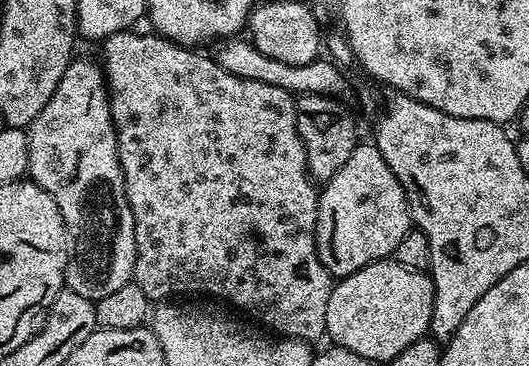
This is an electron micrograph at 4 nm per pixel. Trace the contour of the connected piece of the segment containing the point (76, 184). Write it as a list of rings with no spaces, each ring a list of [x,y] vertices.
[[[71,61],[69,68],[65,68],[65,76],[61,76],[61,84],[57,84],[57,92],[53,92],[53,96],[49,96],[49,104],[45,104],[45,108],[41,108],[37,120],[33,120],[30,126],[26,127],[26,132],[27,143],[29,144],[29,164],[27,165],[27,174],[29,175],[30,181],[37,183],[41,188],[45,188],[45,192],[49,192],[49,196],[53,196],[53,200],[61,212],[63,223],[67,229],[69,257],[67,259],[67,272],[65,275],[66,289],[77,292],[77,296],[85,296],[91,302],[100,302],[105,296],[117,292],[117,288],[121,288],[125,283],[132,281],[135,272],[133,212],[129,208],[129,200],[127,199],[127,193],[125,192],[125,180],[123,179],[121,164],[119,163],[117,132],[115,131],[113,116],[111,115],[111,96],[107,92],[107,79],[103,77],[102,65],[100,65],[98,61]]]

